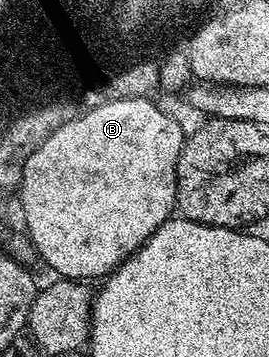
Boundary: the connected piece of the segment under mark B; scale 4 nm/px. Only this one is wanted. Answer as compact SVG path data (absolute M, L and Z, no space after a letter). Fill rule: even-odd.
M116 97L108 99L104 105L97 106L94 110L82 114L72 120L67 120L64 125L54 132L51 139L45 139L42 147L34 151L32 165L25 165L27 184L24 190L18 194L18 198L26 211L26 224L28 237L37 251L39 260L45 261L50 268L64 279L89 279L97 277L103 279L116 268L120 262L132 256L136 250L141 249L150 239L150 235L164 221L173 216L176 209L176 164L180 158L180 152L186 140L186 133L180 130L180 125L172 117L167 117L156 106L155 100L147 97Z

